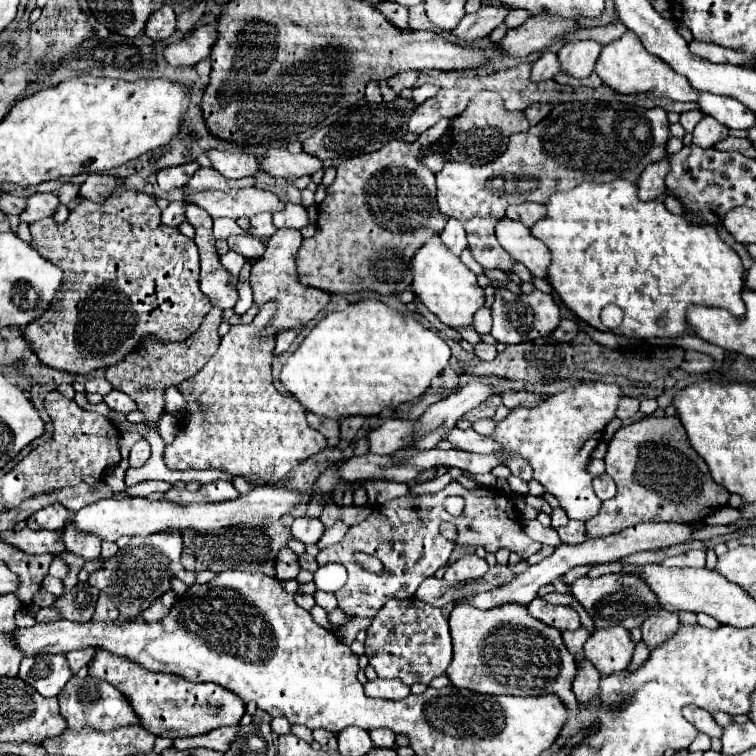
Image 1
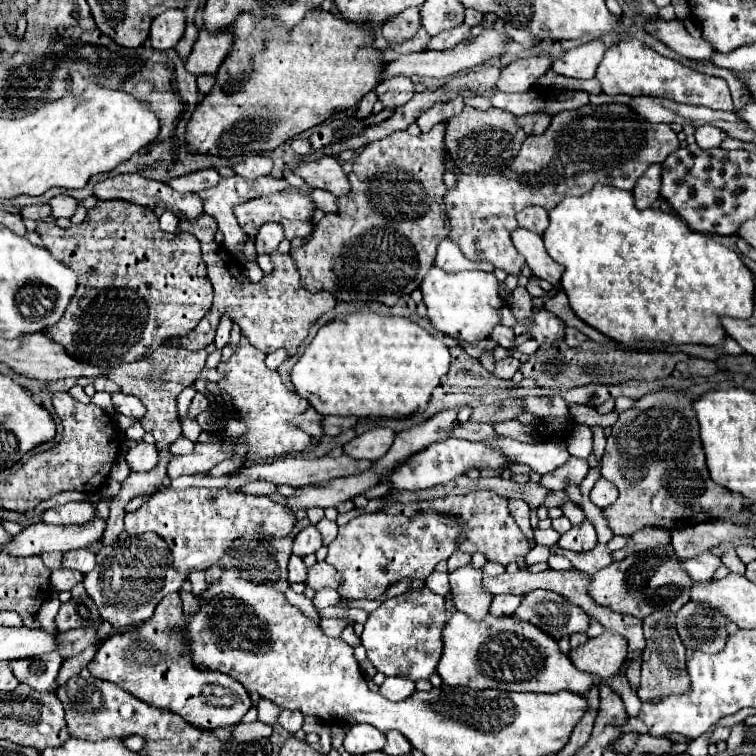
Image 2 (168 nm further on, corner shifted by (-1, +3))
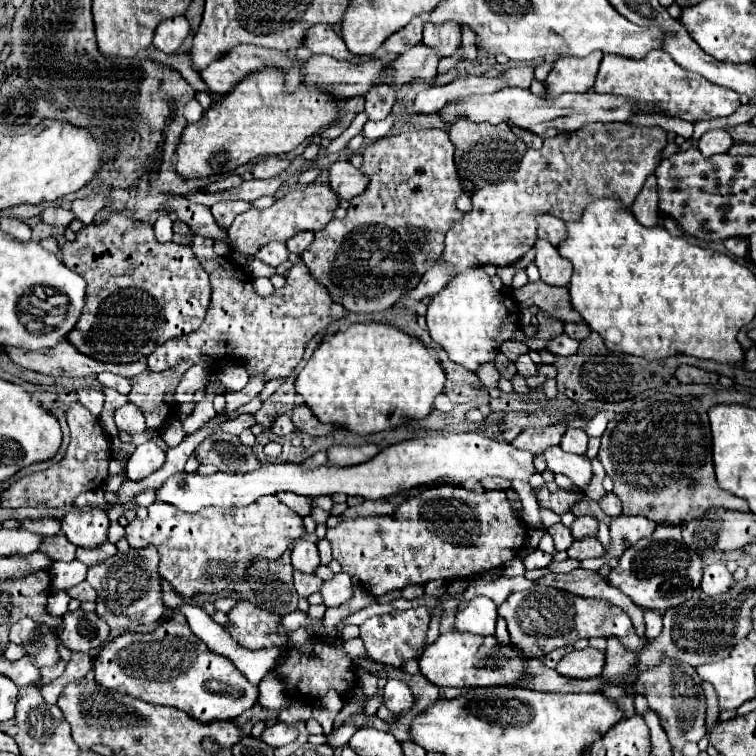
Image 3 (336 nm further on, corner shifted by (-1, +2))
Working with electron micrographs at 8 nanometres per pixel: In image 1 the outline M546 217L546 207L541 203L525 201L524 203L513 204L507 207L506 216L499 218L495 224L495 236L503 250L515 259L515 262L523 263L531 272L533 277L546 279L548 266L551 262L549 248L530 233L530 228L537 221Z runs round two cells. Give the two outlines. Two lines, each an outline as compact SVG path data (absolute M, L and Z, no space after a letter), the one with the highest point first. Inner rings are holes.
M525 201L507 207L506 217L514 221L520 221L520 223L531 228L537 221L546 217L546 207L541 203Z
M503 216L494 231L499 245L515 262L523 263L533 277L546 279L551 254L545 244L531 235L530 228Z

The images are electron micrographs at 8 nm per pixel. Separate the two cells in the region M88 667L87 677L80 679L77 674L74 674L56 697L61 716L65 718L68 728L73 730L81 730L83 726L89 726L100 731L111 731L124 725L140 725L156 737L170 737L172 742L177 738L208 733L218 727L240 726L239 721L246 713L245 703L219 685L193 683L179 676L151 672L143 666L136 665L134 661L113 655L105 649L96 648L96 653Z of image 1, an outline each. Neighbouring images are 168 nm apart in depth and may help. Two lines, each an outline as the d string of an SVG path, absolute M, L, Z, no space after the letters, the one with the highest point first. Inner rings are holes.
M96 648L88 667L88 676L107 681L127 698L140 727L156 737L170 737L171 742L177 738L208 733L218 727L240 726L239 721L246 713L245 703L219 685L193 683L179 676L151 672L105 649Z
M74 674L56 698L61 716L65 718L68 728L73 730L89 726L100 731L111 731L124 725L140 725L127 698L103 679L91 676L80 679Z

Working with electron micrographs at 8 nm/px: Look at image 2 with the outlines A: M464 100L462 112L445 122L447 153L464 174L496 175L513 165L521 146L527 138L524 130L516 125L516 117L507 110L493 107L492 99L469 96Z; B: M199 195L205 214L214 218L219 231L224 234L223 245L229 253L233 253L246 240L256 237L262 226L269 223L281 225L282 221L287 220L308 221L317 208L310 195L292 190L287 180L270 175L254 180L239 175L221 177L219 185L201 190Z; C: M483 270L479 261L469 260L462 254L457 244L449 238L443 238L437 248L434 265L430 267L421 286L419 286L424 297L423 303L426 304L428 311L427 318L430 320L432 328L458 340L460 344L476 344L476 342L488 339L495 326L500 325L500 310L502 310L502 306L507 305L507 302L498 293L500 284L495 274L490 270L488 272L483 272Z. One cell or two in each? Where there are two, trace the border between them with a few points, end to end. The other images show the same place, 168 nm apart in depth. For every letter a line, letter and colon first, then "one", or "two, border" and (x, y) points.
A: two, border (465, 104), (467, 103), (471, 107), (482, 111), (492, 107)
B: two, border (290, 189), (254, 197), (233, 209), (246, 239)
C: two, border (433, 266), (436, 265), (448, 273), (481, 269)

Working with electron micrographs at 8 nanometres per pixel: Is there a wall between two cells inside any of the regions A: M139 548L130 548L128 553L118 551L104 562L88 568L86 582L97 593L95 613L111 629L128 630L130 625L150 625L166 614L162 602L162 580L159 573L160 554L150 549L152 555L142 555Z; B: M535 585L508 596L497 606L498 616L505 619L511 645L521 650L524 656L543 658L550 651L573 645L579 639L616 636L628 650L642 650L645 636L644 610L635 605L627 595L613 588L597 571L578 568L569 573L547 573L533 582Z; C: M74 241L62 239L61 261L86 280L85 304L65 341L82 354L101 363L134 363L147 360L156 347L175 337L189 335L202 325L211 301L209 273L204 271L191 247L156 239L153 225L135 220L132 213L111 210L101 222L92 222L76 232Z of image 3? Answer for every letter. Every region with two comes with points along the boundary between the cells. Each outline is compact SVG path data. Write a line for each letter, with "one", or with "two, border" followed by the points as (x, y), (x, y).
A: one
B: two, border (535, 584), (606, 600), (618, 606), (630, 619), (633, 629), (644, 636)
C: one

